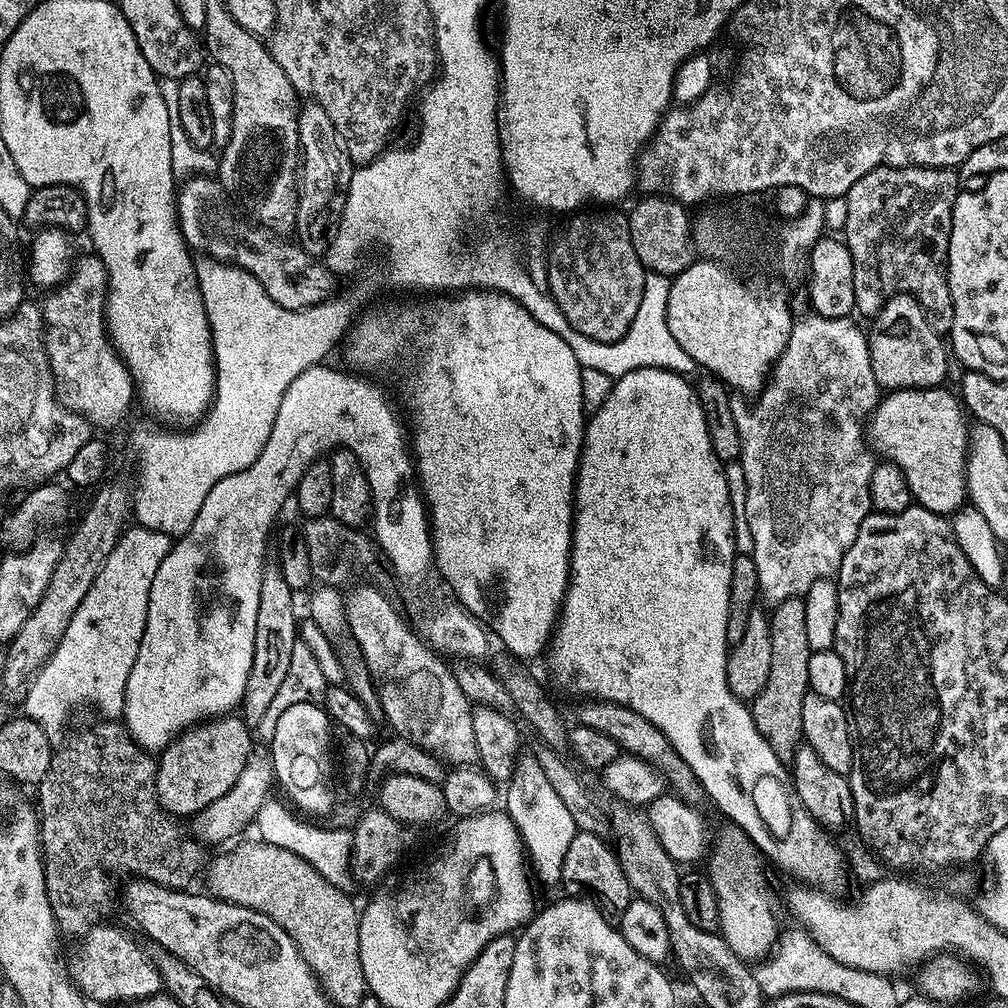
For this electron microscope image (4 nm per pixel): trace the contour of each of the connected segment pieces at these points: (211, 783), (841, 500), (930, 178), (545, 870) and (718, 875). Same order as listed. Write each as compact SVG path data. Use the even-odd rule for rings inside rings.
M240 714L217 716L179 733L158 756L156 797L160 805L173 818L191 818L206 810L210 802L218 802L238 782L253 751L253 729Z
M808 314L805 320L797 319L792 325L790 342L786 342L786 350L772 367L772 374L764 391L759 393L753 408L747 408L745 401L733 399L732 413L738 426L738 434L742 438L738 463L746 474L746 522L750 522L750 534L754 534L754 550L750 553L754 566L758 570L760 583L759 595L769 600L769 605L781 604L786 598L804 597L819 580L831 580L839 573L842 558L850 546L854 546L854 538L858 538L858 530L862 521L872 512L870 502L870 474L874 463L873 453L866 439L866 428L862 423L869 419L882 396L882 389L874 378L874 366L870 366L870 350L865 329L859 328L852 318L826 318Z
M881 166L870 170L858 178L854 186L850 186L846 197L846 226L842 239L854 262L854 302L859 315L865 318L876 316L889 298L906 294L919 302L935 332L951 333L954 326L954 302L950 298L947 259L952 211L958 191L956 180L957 173L950 168Z
M517 751L512 777L506 788L508 792L505 811L520 832L537 879L540 878L546 884L556 883L563 877L567 847L576 837L578 829L567 807L544 773L535 751Z
M728 826L717 840L715 837L711 852L707 857L706 871L718 894L719 935L724 937L730 950L734 950L741 960L759 961L777 947L782 932L780 916L776 913L776 896L768 889L768 880L764 877L765 857L746 833L735 826Z

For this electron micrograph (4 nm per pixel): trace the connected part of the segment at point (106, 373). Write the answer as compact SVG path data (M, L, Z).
M95 254L71 265L63 282L51 289L42 303L44 349L52 364L56 387L68 392L66 407L86 418L93 429L116 428L134 408L132 375L108 339L104 305L108 295L106 266Z

